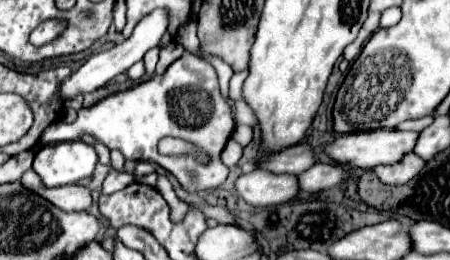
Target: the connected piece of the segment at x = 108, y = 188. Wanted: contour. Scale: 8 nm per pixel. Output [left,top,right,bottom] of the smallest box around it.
[102,169,134,195]

